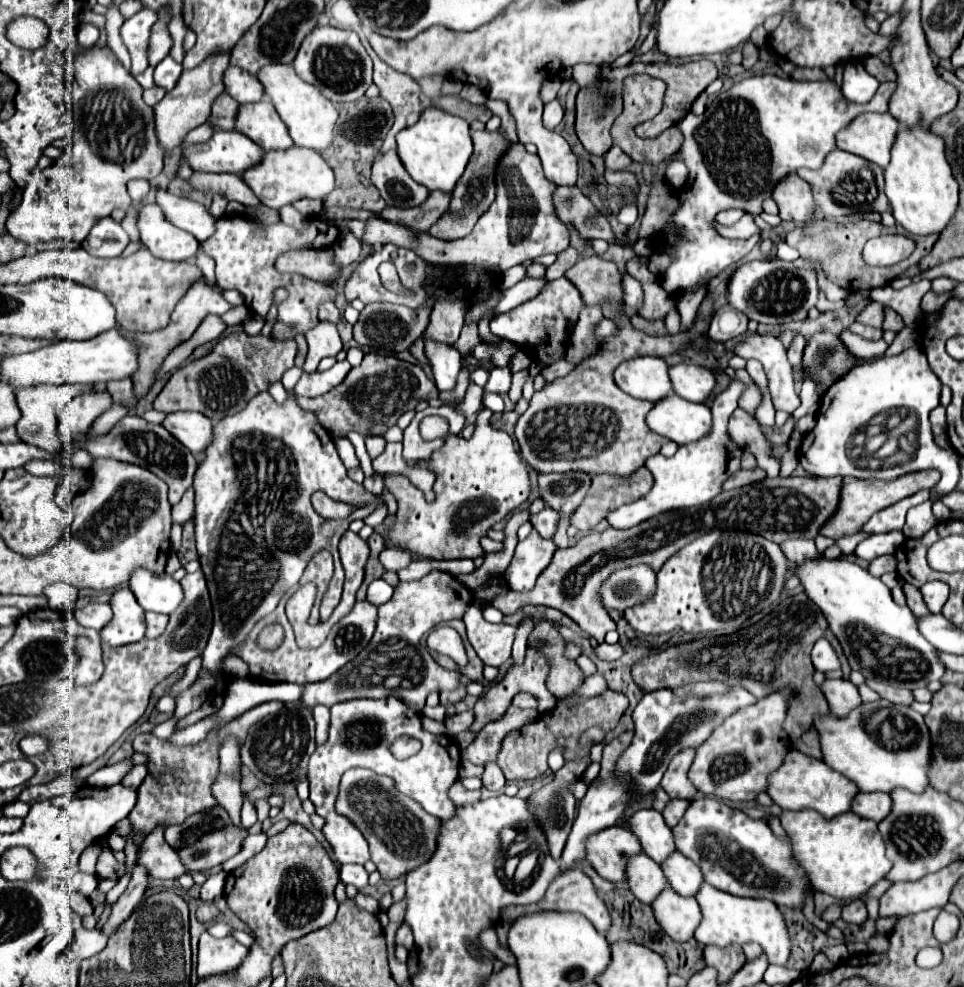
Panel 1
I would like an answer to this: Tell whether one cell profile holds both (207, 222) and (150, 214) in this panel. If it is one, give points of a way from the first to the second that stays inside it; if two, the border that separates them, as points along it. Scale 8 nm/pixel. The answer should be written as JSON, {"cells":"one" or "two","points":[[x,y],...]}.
{"cells":"two","points":[[156,203],[161,206],[161,211],[164,211],[165,219],[168,219],[174,226],[189,232],[201,243]]}

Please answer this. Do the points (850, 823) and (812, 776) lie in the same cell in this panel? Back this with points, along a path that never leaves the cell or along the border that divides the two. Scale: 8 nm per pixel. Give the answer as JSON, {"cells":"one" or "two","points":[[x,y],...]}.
{"cells":"two","points":[[780,811],[809,809],[829,819],[834,818],[834,816],[844,815],[850,811]]}

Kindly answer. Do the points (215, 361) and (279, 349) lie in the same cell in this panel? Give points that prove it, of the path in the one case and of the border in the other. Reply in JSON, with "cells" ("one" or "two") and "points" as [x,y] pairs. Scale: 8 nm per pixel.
{"cells":"one","points":[[262,370]]}

